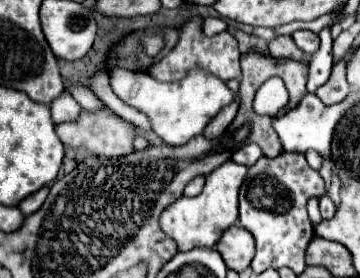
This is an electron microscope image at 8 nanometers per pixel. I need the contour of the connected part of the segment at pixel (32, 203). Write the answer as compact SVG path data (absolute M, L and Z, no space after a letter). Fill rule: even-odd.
M45 186L45 188L41 188L37 194L33 194L33 196L27 196L25 200L21 200L21 204L19 204L19 210L21 210L25 216L29 216L29 214L37 212L37 210L41 208L41 204L47 200L47 194L49 194L49 188Z

